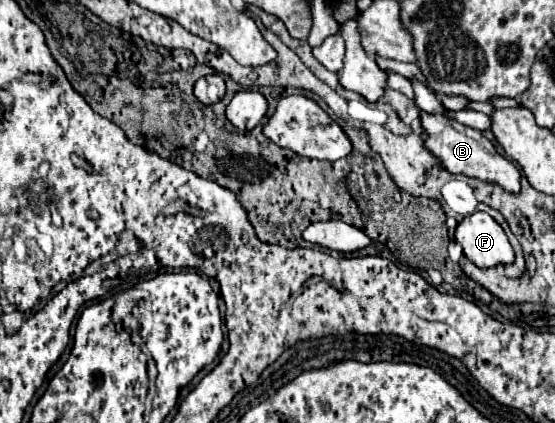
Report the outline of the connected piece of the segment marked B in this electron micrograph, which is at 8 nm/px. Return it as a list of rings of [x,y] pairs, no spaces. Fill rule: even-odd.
[[[420,112],[422,126],[428,134],[426,146],[432,150],[432,154],[442,162],[442,166],[452,172],[452,174],[466,174],[474,176],[480,180],[490,180],[500,184],[508,192],[518,192],[520,190],[520,172],[518,168],[506,160],[500,158],[488,138],[482,136],[480,130],[468,128],[464,124],[458,124],[456,120],[450,120],[446,114],[424,114]]]

